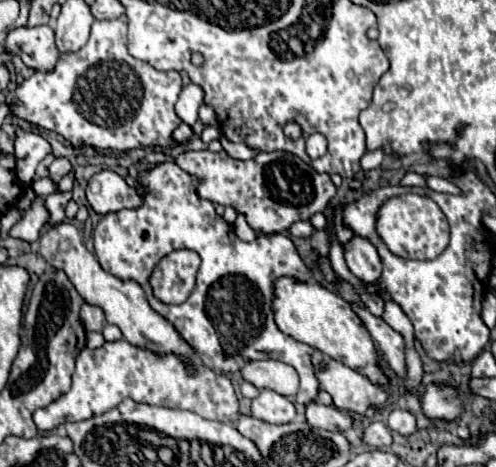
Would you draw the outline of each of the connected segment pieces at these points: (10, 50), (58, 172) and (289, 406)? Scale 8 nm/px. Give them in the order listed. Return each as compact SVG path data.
M23 26L9 30L3 48L7 54L19 56L29 68L37 72L51 72L51 68L55 68L55 60L59 60L51 26Z
M55 158L55 162L49 166L49 178L57 184L69 170L71 170L71 164L67 158Z
M261 390L261 394L251 402L251 414L271 424L287 424L295 420L295 404L279 392Z

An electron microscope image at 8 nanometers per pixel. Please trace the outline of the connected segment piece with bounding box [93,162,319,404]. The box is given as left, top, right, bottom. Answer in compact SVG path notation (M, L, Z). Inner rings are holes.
M175 162L157 164L145 174L139 174L139 180L149 190L149 194L143 196L145 204L135 210L107 214L95 226L95 256L103 270L117 278L139 282L151 308L177 328L207 368L227 374L241 370L249 360L281 360L293 366L301 378L295 402L313 402L319 392L311 364L313 348L287 338L275 326L271 312L275 278L293 276L297 280L309 280L311 276L293 242L283 234L261 234L255 242L241 242L231 226L216 213L215 206L195 194L197 180ZM183 248L201 256L197 284L183 304L163 304L153 296L149 276L163 256Z

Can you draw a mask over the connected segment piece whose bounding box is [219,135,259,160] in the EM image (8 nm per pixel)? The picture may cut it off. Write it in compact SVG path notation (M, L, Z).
M223 135L219 140L221 140L221 144L223 144L225 152L227 152L231 158L237 158L237 160L251 160L251 158L255 158L255 156L259 154L259 150L257 150L257 148L247 148L247 144L243 144L243 142L235 144L235 142L227 140Z

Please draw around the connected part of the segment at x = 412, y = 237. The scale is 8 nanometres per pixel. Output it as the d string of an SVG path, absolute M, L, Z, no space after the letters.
M401 194L381 204L377 212L377 234L395 256L413 260L433 260L449 244L449 224L441 208L427 196Z

